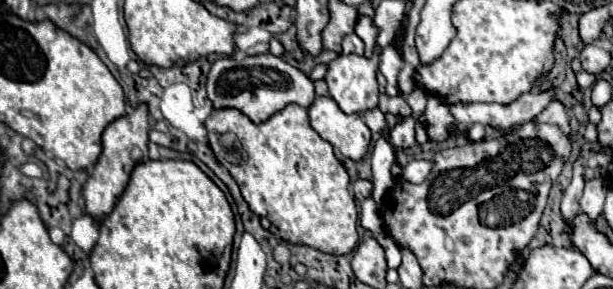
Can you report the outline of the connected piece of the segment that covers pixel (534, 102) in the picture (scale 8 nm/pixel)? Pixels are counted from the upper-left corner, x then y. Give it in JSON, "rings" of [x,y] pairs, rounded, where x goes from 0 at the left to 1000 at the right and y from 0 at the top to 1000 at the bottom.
{"rings":[[[902,315],[892,322],[856,322],[834,363],[814,363],[814,356],[759,356],[759,398],[765,398],[765,377],[778,377],[775,419],[785,433],[804,433],[814,446],[830,446],[847,426],[866,419],[873,398],[879,398],[899,349]]]}

